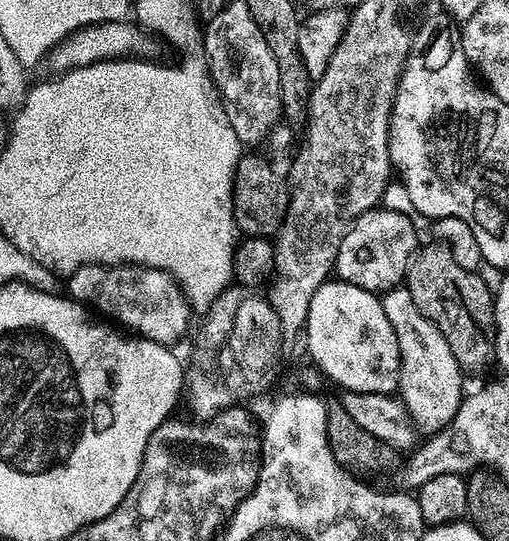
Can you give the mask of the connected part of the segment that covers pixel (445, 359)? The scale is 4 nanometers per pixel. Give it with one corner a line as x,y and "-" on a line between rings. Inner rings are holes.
436,338
436,342
428,342
424,350
408,350
408,362
400,362
398,396
417,425
422,424
428,428
427,431
435,432
447,426
457,414
464,395
462,380
464,380
464,373
455,360
453,352
450,351
450,344
440,342
440,338

